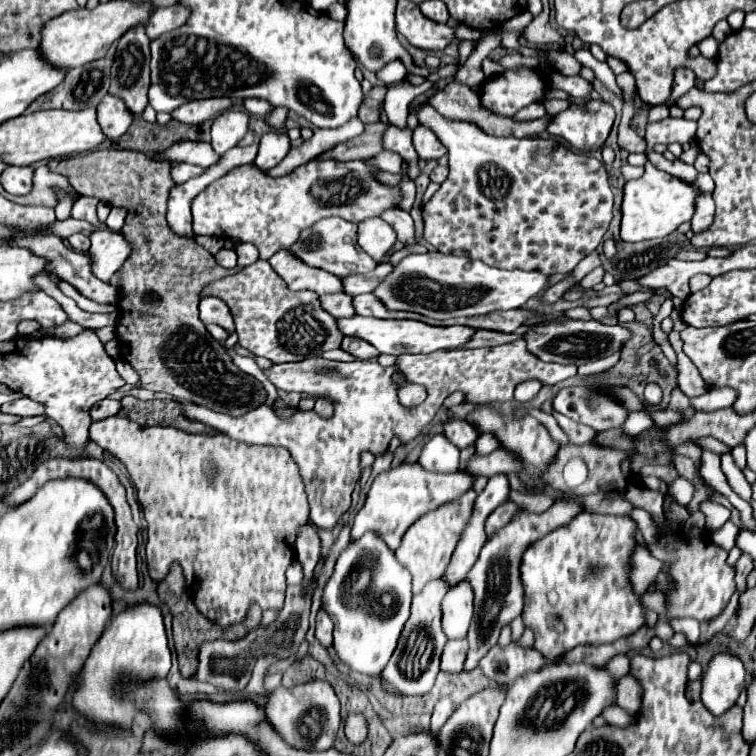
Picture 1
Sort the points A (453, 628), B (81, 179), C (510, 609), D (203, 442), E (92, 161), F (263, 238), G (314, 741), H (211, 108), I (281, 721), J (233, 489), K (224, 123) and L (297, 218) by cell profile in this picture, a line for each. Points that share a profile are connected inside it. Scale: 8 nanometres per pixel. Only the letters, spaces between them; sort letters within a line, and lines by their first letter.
A
B E
C
D J
F L
G I
H
K

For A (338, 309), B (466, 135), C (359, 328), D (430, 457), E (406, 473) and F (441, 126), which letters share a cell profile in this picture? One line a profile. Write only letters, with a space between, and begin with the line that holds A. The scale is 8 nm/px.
A
B F
C
D
E

